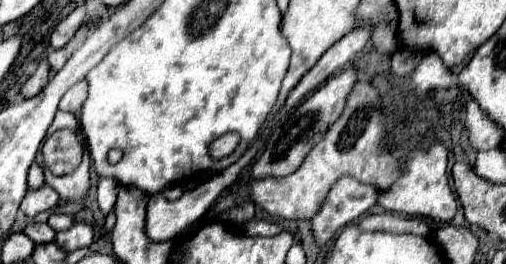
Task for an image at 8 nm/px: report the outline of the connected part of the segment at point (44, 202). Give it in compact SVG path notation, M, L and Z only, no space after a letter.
M44 185L42 189L36 189L36 191L30 189L30 191L26 193L26 197L24 197L20 209L28 215L28 219L34 219L38 213L56 207L58 201L60 201L58 193L56 193L52 187Z

